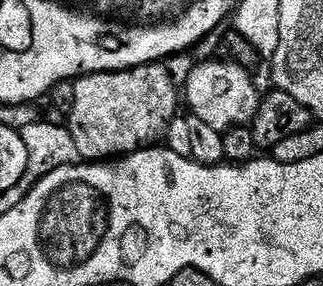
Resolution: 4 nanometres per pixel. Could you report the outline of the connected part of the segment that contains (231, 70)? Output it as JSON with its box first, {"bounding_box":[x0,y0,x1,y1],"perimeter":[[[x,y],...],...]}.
{"bounding_box":[185,61,261,133],"perimeter":[[[222,61],[223,63],[199,63],[187,75],[187,91],[185,87],[185,103],[189,108],[190,114],[201,117],[201,121],[205,121],[207,125],[212,126],[221,133],[227,132],[231,127],[248,126],[254,120],[261,91],[251,84],[253,78],[252,72],[246,71],[244,67],[238,67],[236,63],[230,61]]]}

